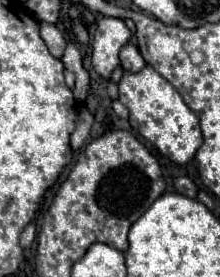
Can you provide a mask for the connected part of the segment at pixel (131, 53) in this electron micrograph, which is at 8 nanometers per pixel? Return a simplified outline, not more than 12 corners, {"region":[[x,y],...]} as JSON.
{"region":[[131,43],[121,49],[121,67],[139,71],[145,67],[139,49]]}

